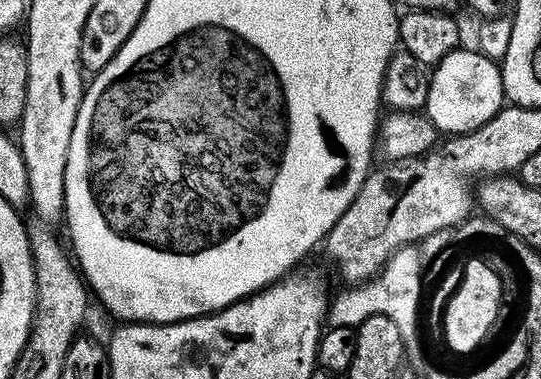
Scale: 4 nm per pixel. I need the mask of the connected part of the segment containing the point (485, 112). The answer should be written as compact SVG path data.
M458 47L449 52L434 66L433 75L431 77L430 74L428 80L428 93L423 109L434 128L445 135L470 133L489 122L505 105L506 96L498 62L478 50L469 51L465 48Z

